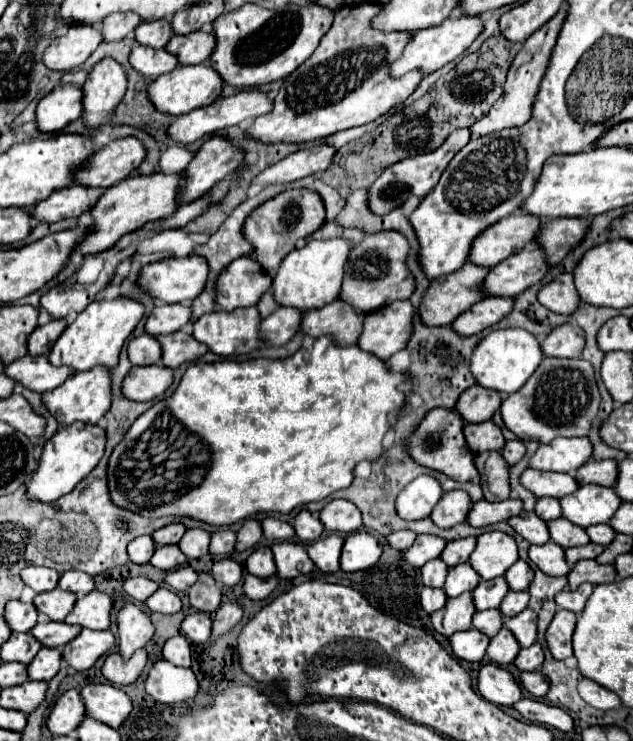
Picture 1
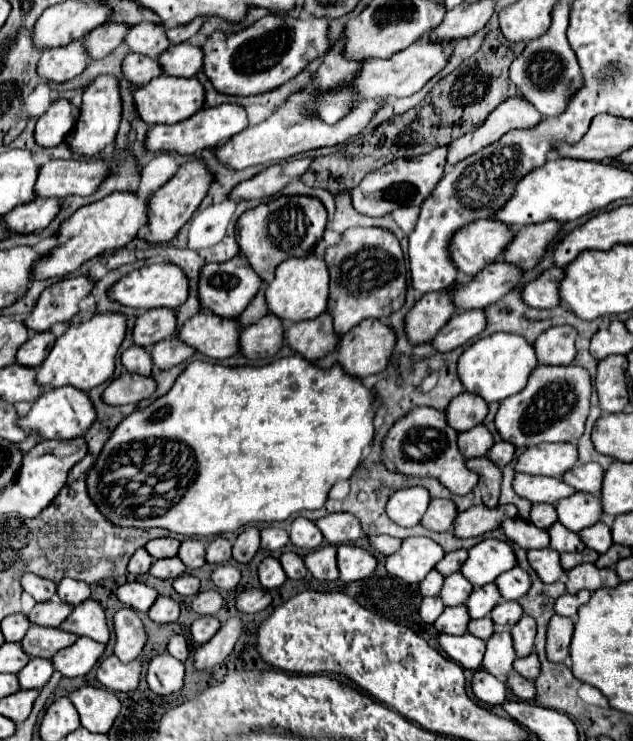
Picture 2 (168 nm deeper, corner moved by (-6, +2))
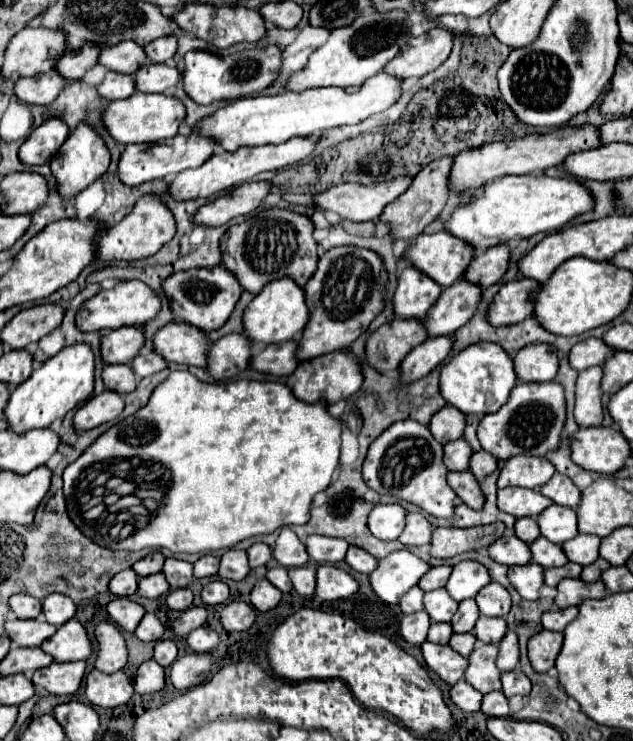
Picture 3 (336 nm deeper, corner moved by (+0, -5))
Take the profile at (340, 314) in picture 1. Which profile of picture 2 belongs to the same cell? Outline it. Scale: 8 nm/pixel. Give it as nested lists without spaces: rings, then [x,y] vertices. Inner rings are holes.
[[[324,312],[322,316],[318,316],[318,320],[306,320],[306,324],[286,326],[284,340],[296,354],[314,362],[326,356],[326,352],[332,352],[340,338],[334,334],[332,320]]]

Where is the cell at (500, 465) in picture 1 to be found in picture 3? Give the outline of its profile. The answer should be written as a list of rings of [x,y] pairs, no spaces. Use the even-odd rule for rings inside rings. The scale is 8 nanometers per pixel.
[[[450,471],[448,473],[448,485],[456,491],[456,495],[472,509],[480,511],[484,507],[484,493],[480,491],[480,485],[476,477],[470,471]]]

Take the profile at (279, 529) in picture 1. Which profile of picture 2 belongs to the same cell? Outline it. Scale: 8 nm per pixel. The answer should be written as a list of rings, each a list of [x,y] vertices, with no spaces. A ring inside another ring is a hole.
[[[266,528],[260,532],[260,548],[276,552],[288,544],[288,532],[282,528]]]

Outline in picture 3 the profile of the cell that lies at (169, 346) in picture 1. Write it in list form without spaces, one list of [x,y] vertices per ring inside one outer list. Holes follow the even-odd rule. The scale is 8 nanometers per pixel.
[[[156,351],[146,353],[146,355],[138,355],[138,357],[132,361],[132,369],[136,371],[138,379],[150,377],[150,375],[162,371],[166,365],[168,365],[166,359],[160,359],[160,355],[156,355]]]

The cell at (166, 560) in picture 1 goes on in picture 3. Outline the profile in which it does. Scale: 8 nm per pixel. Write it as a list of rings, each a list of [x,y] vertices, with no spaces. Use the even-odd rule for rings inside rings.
[[[156,573],[150,577],[142,577],[138,581],[138,591],[142,597],[156,599],[156,597],[164,595],[166,591],[170,591],[170,587],[168,587],[168,581],[164,579],[164,573]]]

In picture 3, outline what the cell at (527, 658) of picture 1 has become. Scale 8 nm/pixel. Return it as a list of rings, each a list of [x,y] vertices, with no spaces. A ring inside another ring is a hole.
[[[512,669],[512,671],[502,673],[502,691],[506,697],[512,697],[516,693],[528,695],[530,689],[532,689],[532,683],[520,669]]]

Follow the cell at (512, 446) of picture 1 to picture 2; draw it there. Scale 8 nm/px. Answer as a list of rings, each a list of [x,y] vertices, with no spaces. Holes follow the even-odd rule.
[[[496,442],[496,444],[488,450],[486,458],[488,458],[490,462],[498,464],[498,468],[502,468],[502,466],[506,466],[506,464],[514,458],[514,452],[516,452],[516,448],[514,448],[512,444],[506,444],[506,442]]]

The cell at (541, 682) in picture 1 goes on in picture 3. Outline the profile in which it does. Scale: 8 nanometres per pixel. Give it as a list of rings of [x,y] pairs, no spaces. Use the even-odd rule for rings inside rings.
[[[492,691],[482,699],[482,713],[488,717],[508,717],[510,715],[510,701],[502,691]]]

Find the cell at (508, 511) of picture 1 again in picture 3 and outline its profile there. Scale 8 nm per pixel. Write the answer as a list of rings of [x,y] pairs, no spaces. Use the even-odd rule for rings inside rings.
[[[490,523],[480,527],[436,527],[432,533],[432,557],[448,559],[464,551],[490,545],[496,537],[502,537],[504,523]]]

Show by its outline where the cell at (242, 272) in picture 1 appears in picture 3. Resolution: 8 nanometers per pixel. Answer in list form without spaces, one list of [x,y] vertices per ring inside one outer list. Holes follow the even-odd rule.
[[[220,265],[210,269],[188,269],[174,273],[164,281],[164,291],[170,297],[170,309],[180,321],[186,321],[202,331],[214,331],[228,321],[244,289],[240,287],[240,283],[236,283],[234,275],[230,275],[230,271]]]

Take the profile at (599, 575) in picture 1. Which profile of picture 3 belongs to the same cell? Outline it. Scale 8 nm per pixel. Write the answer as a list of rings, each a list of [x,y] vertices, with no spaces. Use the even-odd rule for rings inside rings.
[[[564,579],[558,583],[556,605],[560,609],[570,605],[580,605],[584,599],[602,599],[606,595],[606,585],[602,581],[584,583],[582,579]]]

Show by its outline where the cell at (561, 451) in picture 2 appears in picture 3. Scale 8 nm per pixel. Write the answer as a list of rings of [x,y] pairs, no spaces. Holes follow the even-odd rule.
[[[520,455],[514,459],[508,459],[504,469],[498,477],[498,487],[528,487],[528,489],[540,489],[544,483],[552,479],[556,473],[556,467],[546,457],[532,457],[532,455]]]

